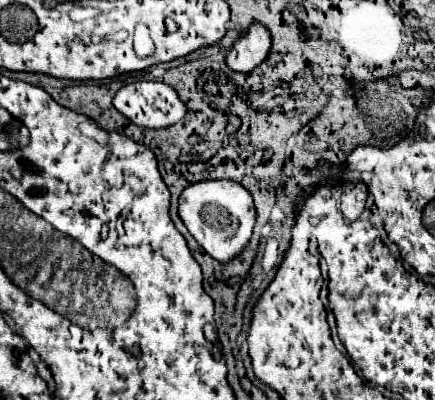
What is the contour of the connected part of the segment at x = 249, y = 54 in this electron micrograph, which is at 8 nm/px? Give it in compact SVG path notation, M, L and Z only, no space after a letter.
M252 22L226 54L226 66L234 72L248 74L266 60L270 48L272 48L270 30L260 22Z

